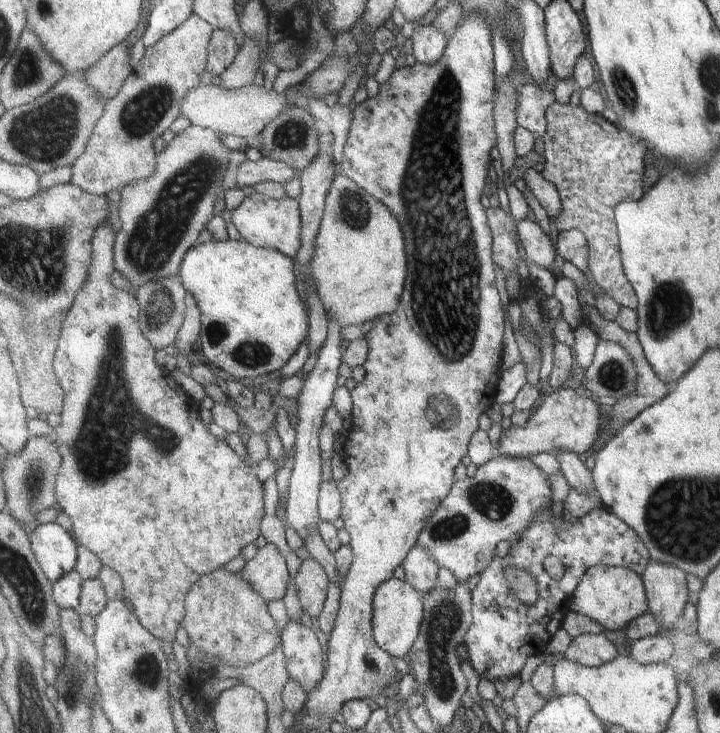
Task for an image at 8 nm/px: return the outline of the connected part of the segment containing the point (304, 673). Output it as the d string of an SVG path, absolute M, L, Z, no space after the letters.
M299 619L290 620L282 632L282 645L290 678L300 682L302 689L305 689L307 694L318 689L319 683L325 676L325 656L323 656L323 648L319 644L317 634Z

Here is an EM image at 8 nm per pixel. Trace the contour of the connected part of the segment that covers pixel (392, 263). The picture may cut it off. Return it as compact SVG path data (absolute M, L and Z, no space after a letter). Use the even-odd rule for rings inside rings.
M343 173L337 174L329 189L314 255L310 261L308 276L313 280L316 293L323 301L329 318L337 321L340 327L349 328L365 322L374 323L377 318L393 314L399 308L409 268L405 236L403 230L399 230L399 220L379 199Z

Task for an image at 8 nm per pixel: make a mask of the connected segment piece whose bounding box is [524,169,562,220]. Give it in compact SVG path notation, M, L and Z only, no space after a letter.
M528 169L525 172L524 180L527 188L543 205L549 216L552 216L554 220L559 218L562 212L562 198L559 189L537 170Z

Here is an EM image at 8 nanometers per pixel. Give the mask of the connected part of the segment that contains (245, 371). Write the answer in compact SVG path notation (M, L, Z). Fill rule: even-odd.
M214 238L206 243L195 245L194 248L186 254L182 262L179 277L182 279L182 283L186 287L187 292L191 293L192 297L197 301L197 306L200 308L202 314L202 331L198 345L202 348L207 358L206 361L211 361L211 364L225 370L225 372L233 375L235 379L239 379L257 378L257 376L261 376L261 374L277 372L277 369L281 369L289 362L290 358L293 358L293 355L298 351L298 348L303 344L303 341L308 338L308 334L310 333L310 313L309 310L305 310L305 304L303 304L301 296L297 294L293 270L295 270L295 262L293 262L291 257L273 249L253 246L253 244L242 239L234 241L228 238L220 240Z

